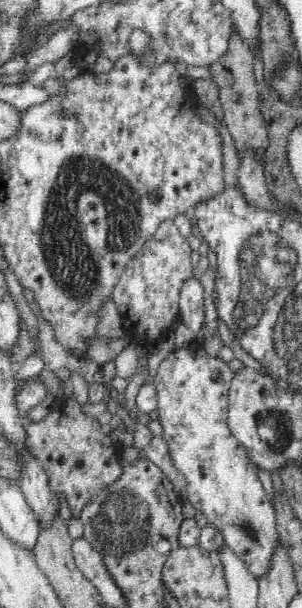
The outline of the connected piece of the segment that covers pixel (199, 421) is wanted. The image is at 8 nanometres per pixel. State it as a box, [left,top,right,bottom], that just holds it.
[153,347,280,578]

